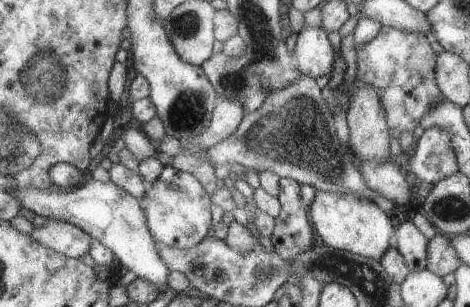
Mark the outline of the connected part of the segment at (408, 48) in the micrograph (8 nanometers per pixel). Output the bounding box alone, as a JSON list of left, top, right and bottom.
[321,26,444,140]

